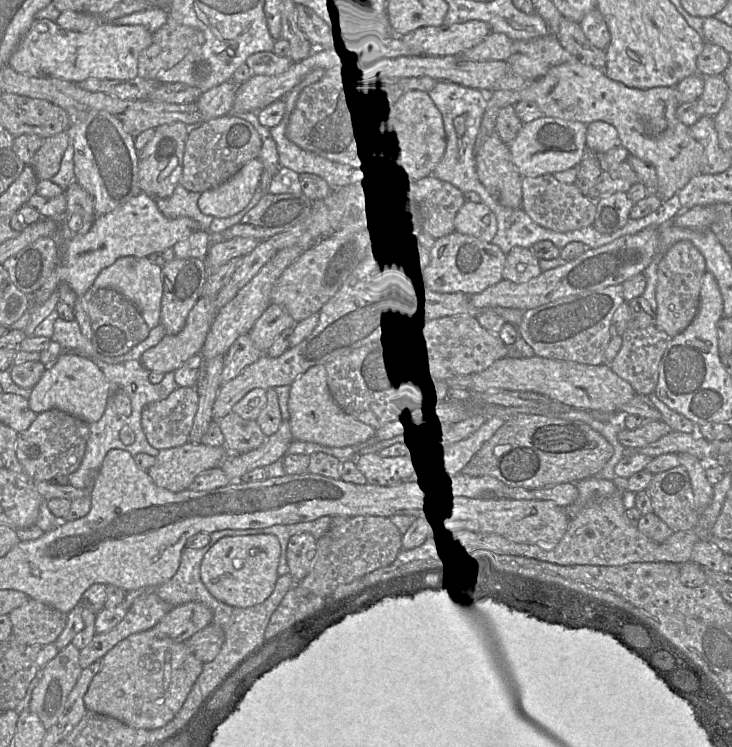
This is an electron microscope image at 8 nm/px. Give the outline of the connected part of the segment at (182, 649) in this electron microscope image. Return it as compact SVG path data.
M149 629L116 644L100 660L100 669L84 695L88 711L110 716L132 727L153 730L166 725L181 709L203 664L186 641L177 642Z

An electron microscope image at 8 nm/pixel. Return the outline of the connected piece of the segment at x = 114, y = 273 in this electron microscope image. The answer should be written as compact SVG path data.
M121 257L114 264L103 269L91 288L109 288L124 295L140 312L149 329L160 324L161 298L163 294L162 268L147 258Z

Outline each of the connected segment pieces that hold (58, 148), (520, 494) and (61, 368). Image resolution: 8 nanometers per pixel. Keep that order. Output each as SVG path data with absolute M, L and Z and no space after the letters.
M67 131L44 139L30 164L38 180L49 180L58 172L63 154L69 144Z
M462 476L457 483L411 484L417 486L441 486L470 493L473 496L514 500L534 499L533 489L513 487L491 476Z
M63 352L56 364L45 370L27 400L29 408L36 414L59 410L91 424L103 416L110 395L111 384L93 361L75 353Z

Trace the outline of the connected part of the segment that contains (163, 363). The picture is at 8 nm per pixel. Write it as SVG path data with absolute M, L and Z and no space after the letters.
M215 296L200 298L189 312L184 328L178 334L166 334L156 346L142 354L140 363L150 372L165 374L174 372L189 358L201 355L207 334L218 311Z

